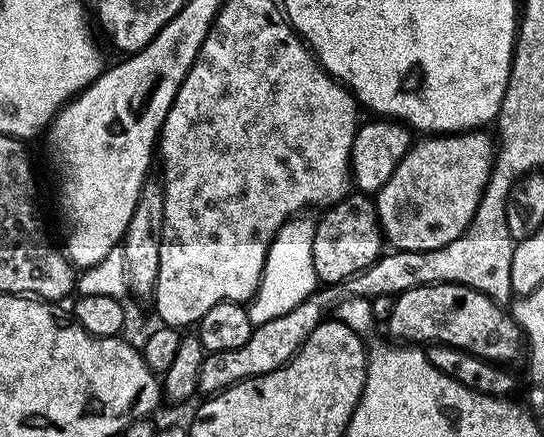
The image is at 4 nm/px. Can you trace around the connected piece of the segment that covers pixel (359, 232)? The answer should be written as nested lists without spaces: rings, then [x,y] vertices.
[[[354,191],[339,203],[328,205],[321,214],[321,220],[319,216],[316,221],[315,238],[311,242],[311,258],[315,262],[317,279],[322,285],[341,284],[367,270],[383,255],[377,205],[366,193]]]

